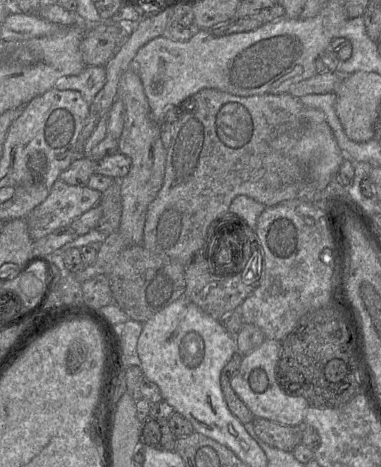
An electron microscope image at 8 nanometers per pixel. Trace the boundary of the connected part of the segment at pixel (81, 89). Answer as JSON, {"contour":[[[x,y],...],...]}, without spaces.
{"contour":[[[87,66],[78,75],[64,76],[57,79],[53,88],[78,91],[90,105],[96,94],[103,88],[105,82],[106,77],[103,66]]]}

